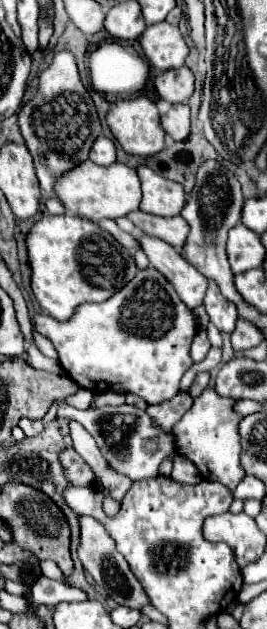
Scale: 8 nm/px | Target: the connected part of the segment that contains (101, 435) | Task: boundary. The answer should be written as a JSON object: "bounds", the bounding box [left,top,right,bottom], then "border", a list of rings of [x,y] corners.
{"bounds":[58,405,174,479],"border":[[[130,405],[120,407],[100,407],[100,409],[74,409],[74,407],[60,407],[58,417],[70,417],[84,425],[84,429],[96,439],[104,459],[116,473],[122,473],[130,479],[148,479],[158,475],[158,467],[162,459],[174,453],[174,437],[170,433],[162,433],[156,429],[152,419],[146,411],[140,411]]]}

